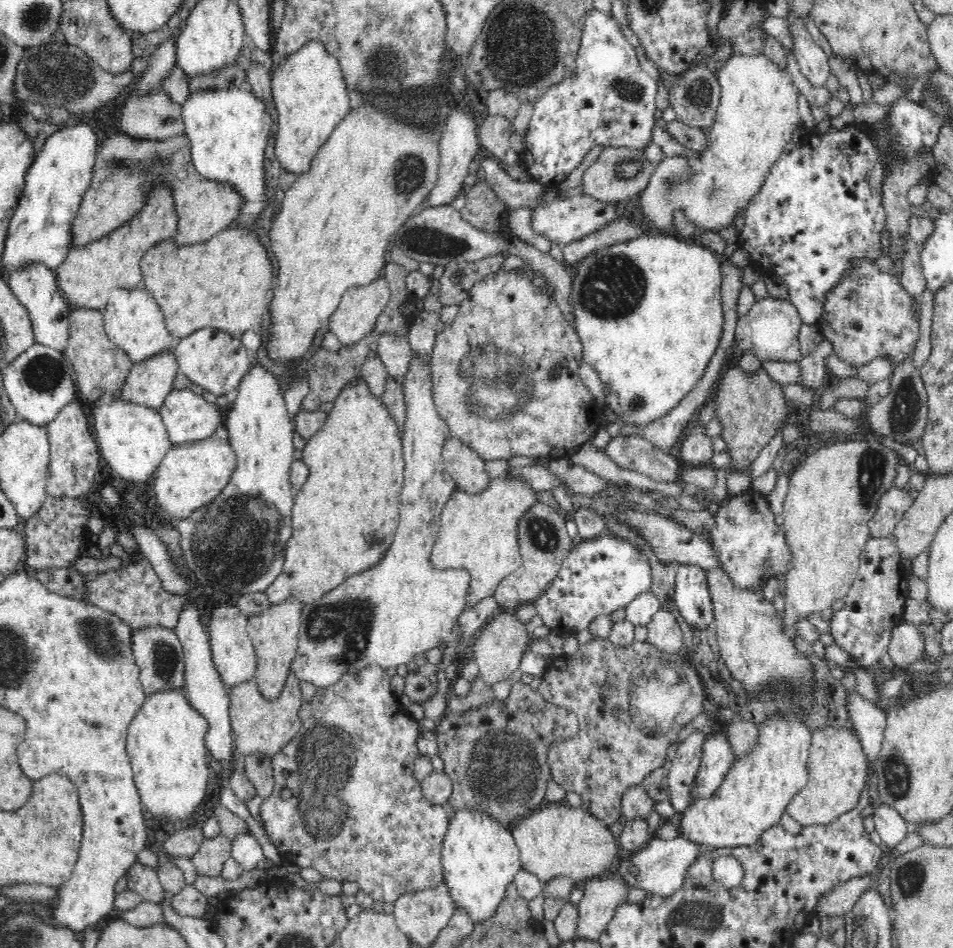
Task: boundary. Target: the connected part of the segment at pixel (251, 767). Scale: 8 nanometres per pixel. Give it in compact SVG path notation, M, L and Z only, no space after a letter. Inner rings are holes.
M248 754L242 758L243 768L248 780L254 785L257 795L262 799L272 794L275 784L272 757L268 754Z

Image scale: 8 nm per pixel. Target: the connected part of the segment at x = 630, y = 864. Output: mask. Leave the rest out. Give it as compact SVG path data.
M683 835L676 836L672 840L652 836L644 848L621 860L617 874L620 875L620 879L626 881L628 887L645 890L650 897L671 897L682 887L686 871L698 858L701 847Z

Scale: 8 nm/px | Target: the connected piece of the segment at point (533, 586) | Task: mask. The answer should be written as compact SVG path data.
M534 503L521 517L518 522L518 542L522 564L512 574L506 574L498 582L498 588L494 594L498 609L515 609L523 603L527 604L534 598L538 598L551 580L558 576L562 560L573 547L573 540L570 539L566 530L566 521L554 511L552 505Z

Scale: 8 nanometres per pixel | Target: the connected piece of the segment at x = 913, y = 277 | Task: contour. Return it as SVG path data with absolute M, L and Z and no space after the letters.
M908 236L904 238L904 260L902 260L902 272L899 275L899 282L913 294L913 298L917 298L920 302L920 296L927 290L926 279L922 275L922 265L920 264L920 248Z

